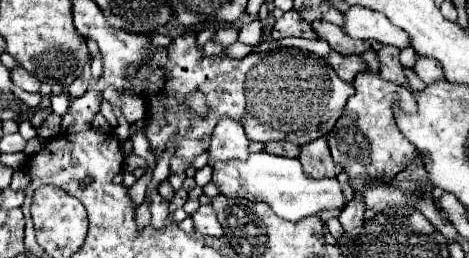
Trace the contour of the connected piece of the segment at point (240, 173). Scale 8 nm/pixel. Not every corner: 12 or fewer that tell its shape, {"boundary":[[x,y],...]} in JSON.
{"boundary":[[268,152],[216,162],[226,198],[266,202],[298,222],[342,210],[336,178],[308,178],[300,160]]}

